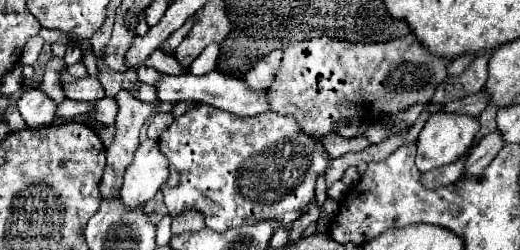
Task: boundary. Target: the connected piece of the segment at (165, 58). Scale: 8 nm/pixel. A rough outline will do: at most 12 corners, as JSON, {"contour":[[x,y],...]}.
{"contour":[[156,49],[146,65],[166,75],[182,75],[180,63]]}

